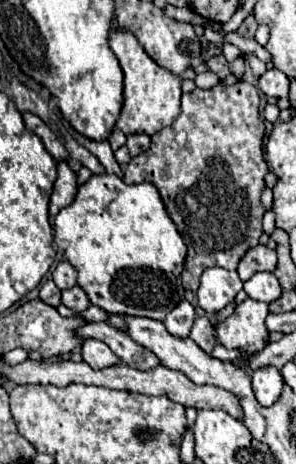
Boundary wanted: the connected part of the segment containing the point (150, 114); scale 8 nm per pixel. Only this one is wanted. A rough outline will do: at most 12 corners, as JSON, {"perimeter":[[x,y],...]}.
{"perimeter":[[113,26],[123,74],[123,134],[155,134],[179,116],[181,80]]}

